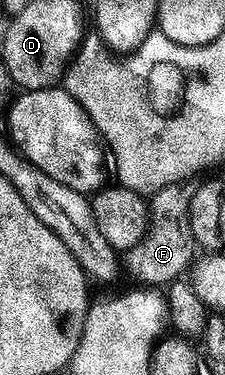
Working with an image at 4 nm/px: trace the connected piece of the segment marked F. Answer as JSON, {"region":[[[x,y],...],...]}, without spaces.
{"region":[[[186,181],[172,187],[160,187],[148,200],[149,227],[141,240],[123,255],[124,270],[126,267],[130,277],[138,279],[138,284],[169,285],[180,280],[194,262],[195,244],[189,233],[189,206],[194,190],[194,184]]]}

